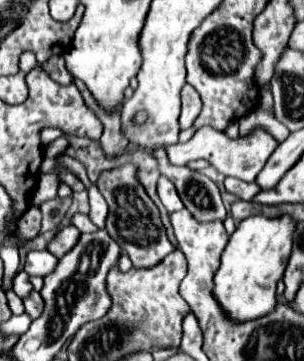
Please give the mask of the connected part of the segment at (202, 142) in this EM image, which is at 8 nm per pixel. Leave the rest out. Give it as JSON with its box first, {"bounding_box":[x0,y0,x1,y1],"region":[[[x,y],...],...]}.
{"bounding_box":[163,127,277,183],"region":[[[201,127],[201,129],[197,129],[197,133],[193,135],[191,141],[167,145],[163,149],[167,151],[167,159],[171,165],[187,165],[189,161],[195,161],[195,159],[207,159],[225,177],[235,177],[235,179],[253,183],[257,179],[259,171],[265,167],[269,155],[275,151],[275,147],[277,147],[277,141],[271,135],[267,135],[265,131],[255,131],[249,137],[229,139],[225,133],[219,133],[211,127]]]}

